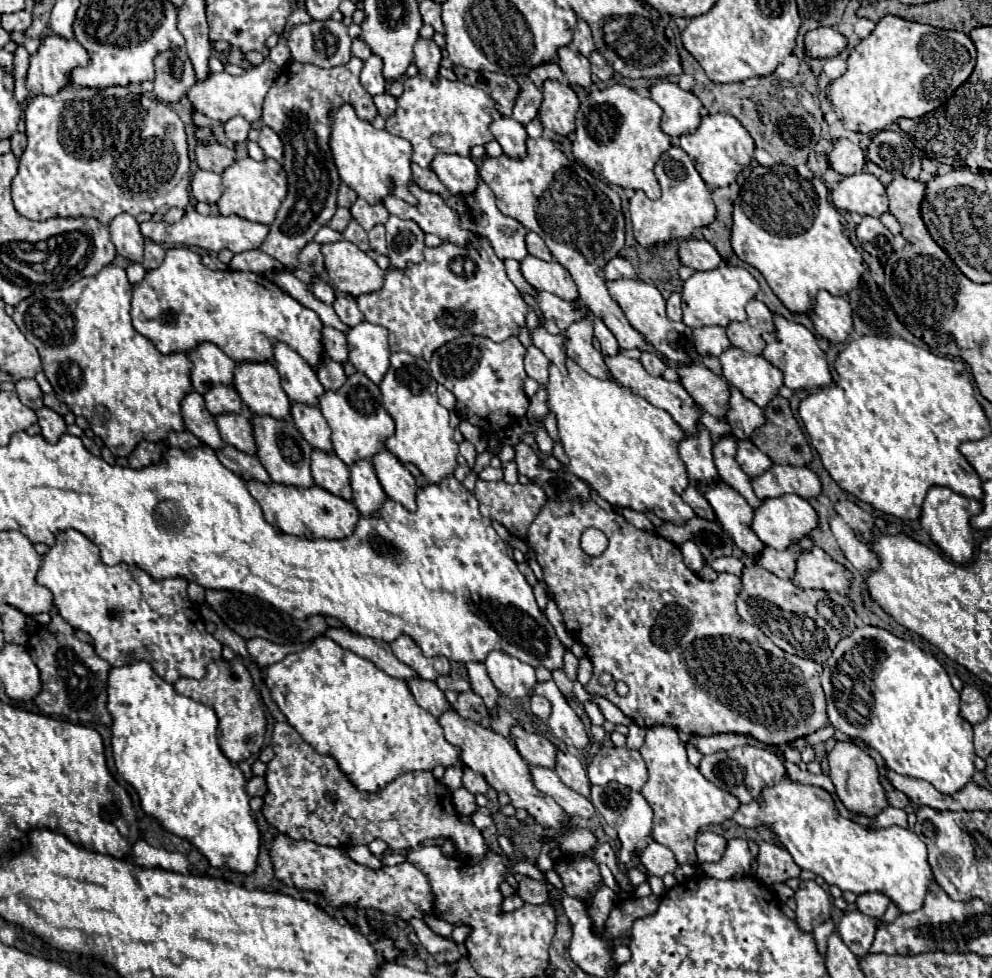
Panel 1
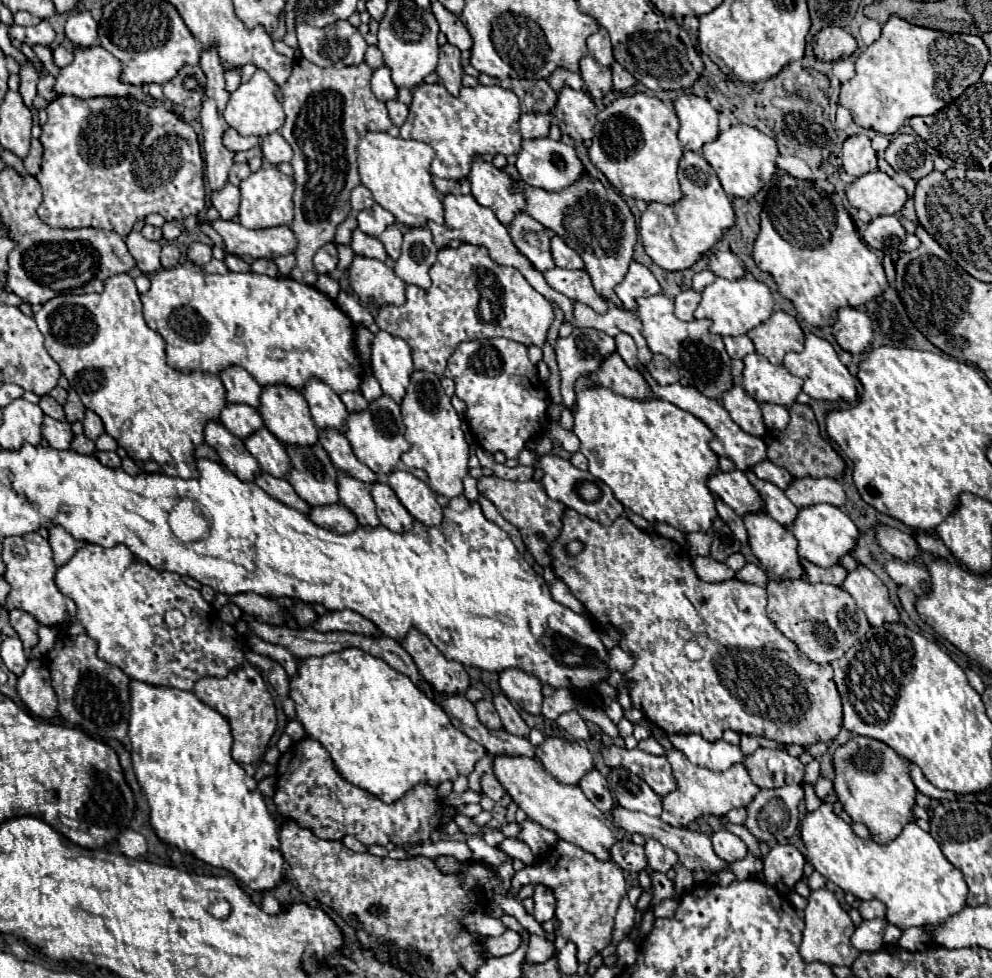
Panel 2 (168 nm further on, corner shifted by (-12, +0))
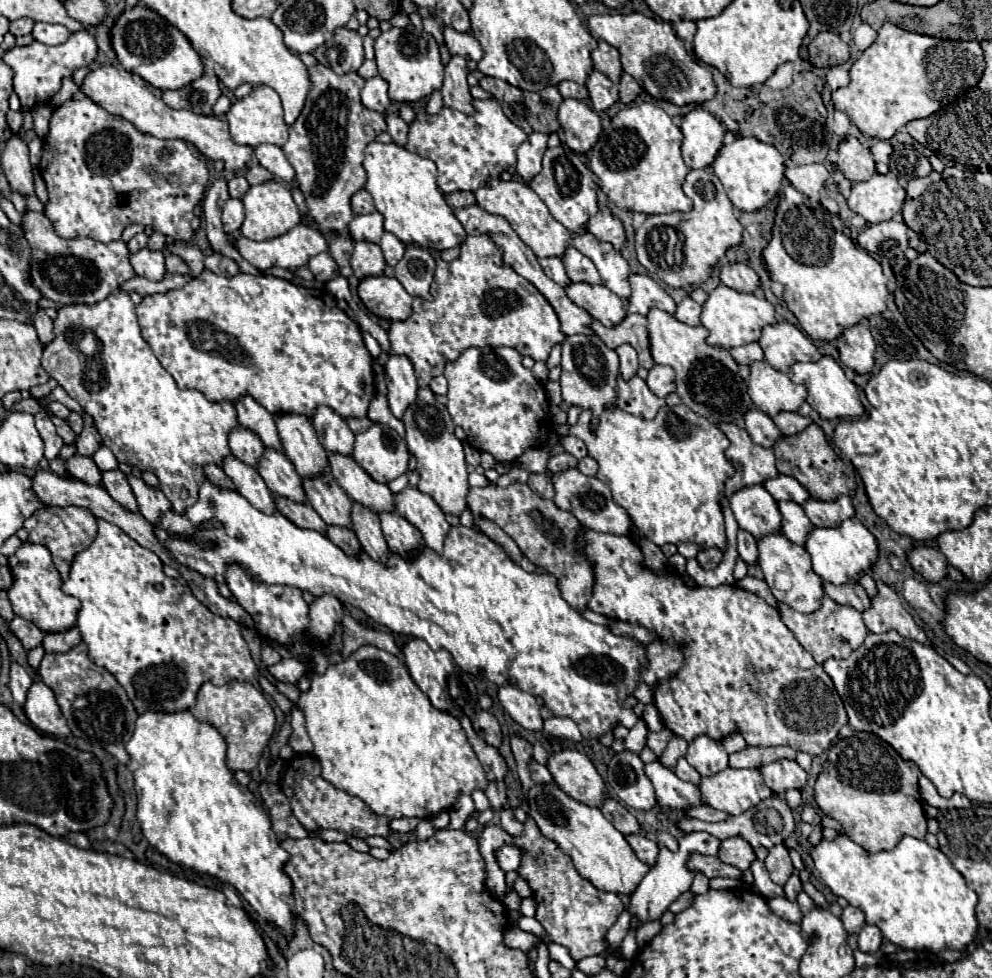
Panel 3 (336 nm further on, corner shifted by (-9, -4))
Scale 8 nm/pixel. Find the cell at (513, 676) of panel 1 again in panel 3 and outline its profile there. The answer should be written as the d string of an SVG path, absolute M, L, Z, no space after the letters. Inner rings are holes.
M515 683L499 687L499 701L503 709L511 715L511 719L517 721L521 727L531 731L543 729L543 719L539 715L539 705L535 697L521 691Z

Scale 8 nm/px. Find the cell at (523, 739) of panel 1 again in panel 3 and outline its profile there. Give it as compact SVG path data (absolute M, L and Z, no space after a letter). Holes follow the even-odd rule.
M575 749L557 751L549 755L547 767L553 781L569 797L591 807L601 807L601 799L607 795L605 783L585 753Z

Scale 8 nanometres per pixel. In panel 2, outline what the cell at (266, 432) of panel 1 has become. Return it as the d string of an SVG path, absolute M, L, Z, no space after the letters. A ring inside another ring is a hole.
M320 443L306 449L290 445L286 451L292 461L288 481L304 501L308 501L312 507L340 503L338 469L328 459Z

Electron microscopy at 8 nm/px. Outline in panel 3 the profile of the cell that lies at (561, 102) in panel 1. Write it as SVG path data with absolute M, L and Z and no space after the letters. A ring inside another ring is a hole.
M563 99L557 115L563 143L575 153L587 153L601 133L601 117L579 99Z

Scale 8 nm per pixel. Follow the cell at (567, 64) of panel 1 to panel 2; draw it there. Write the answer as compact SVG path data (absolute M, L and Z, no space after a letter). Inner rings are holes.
M590 55L580 61L580 75L594 99L602 99L612 91L612 69L596 63Z

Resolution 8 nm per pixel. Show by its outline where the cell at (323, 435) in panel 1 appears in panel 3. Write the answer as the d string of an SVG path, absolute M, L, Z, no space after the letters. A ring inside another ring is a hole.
M329 453L329 467L337 483L353 501L371 507L375 513L393 511L393 493L389 493L389 487L371 479L371 475L359 467L353 457Z

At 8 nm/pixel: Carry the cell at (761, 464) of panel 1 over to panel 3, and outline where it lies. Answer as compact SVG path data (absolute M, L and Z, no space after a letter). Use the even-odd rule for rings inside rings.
M777 475L773 479L767 479L763 487L773 495L775 501L795 501L801 505L809 499L807 489L789 475Z

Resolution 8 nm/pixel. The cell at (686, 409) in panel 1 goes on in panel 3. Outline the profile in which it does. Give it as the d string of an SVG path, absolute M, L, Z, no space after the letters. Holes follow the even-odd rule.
M717 423L717 427L731 441L729 449L725 451L725 457L733 465L735 475L729 477L725 483L727 497L741 487L763 483L777 475L775 455L769 447L753 443L747 431L737 427L735 423Z

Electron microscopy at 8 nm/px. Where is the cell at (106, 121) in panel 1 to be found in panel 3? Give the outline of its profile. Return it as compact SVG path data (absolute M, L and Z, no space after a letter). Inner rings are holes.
M91 99L65 101L51 115L49 133L43 139L43 155L39 163L41 177L45 179L49 201L45 203L45 215L53 223L53 229L63 239L91 237L101 243L121 239L127 225L151 225L167 237L177 241L189 241L193 235L191 219L193 209L203 199L209 183L205 157L183 139L155 139L133 127L127 119L107 113Z

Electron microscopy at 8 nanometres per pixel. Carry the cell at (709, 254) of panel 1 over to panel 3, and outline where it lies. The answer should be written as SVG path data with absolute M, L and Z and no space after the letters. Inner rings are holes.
M727 263L721 267L719 273L721 283L725 283L727 287L735 289L735 291L743 291L743 293L753 293L759 287L759 277L757 273L743 265L743 263Z

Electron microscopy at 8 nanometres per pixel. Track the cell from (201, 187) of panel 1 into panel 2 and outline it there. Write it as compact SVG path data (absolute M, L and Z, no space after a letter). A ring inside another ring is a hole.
M226 183L224 189L212 193L212 205L218 209L220 219L230 221L232 217L238 215L238 207L240 207L240 189L234 187L232 183Z

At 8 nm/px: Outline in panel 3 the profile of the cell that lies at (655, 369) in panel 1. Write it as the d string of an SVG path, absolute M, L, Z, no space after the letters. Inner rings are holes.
M655 365L653 369L649 369L647 385L657 397L667 397L669 393L675 391L675 373L673 373L673 369L667 367L667 365Z

